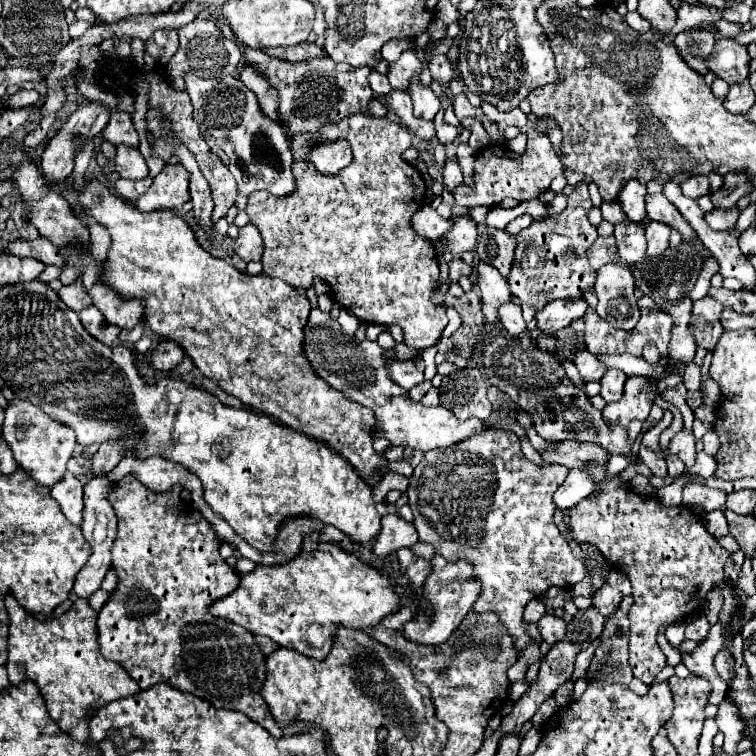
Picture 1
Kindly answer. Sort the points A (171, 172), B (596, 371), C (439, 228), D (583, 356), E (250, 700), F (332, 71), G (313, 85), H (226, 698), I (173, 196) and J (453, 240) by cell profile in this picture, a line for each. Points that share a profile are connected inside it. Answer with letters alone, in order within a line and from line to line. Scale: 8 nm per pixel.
A I
B D
C
E H
F G
J

